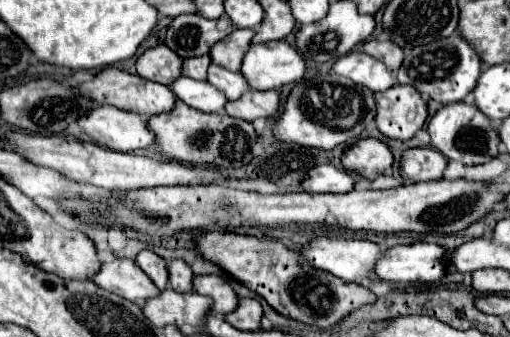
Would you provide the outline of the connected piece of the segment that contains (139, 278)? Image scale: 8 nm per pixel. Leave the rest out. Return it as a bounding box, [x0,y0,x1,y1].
[93,257,161,305]

